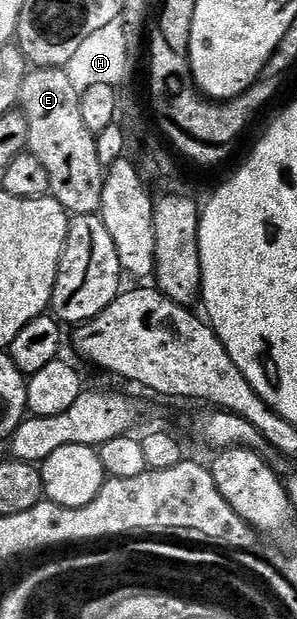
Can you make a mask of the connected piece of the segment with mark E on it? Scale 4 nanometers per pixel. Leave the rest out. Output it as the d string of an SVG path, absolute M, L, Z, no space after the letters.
M37 68L27 71L20 86L20 111L28 124L28 150L40 158L48 170L49 195L64 206L71 217L93 216L102 211L106 173L96 158L96 136L80 118L80 93L68 82L62 68Z

